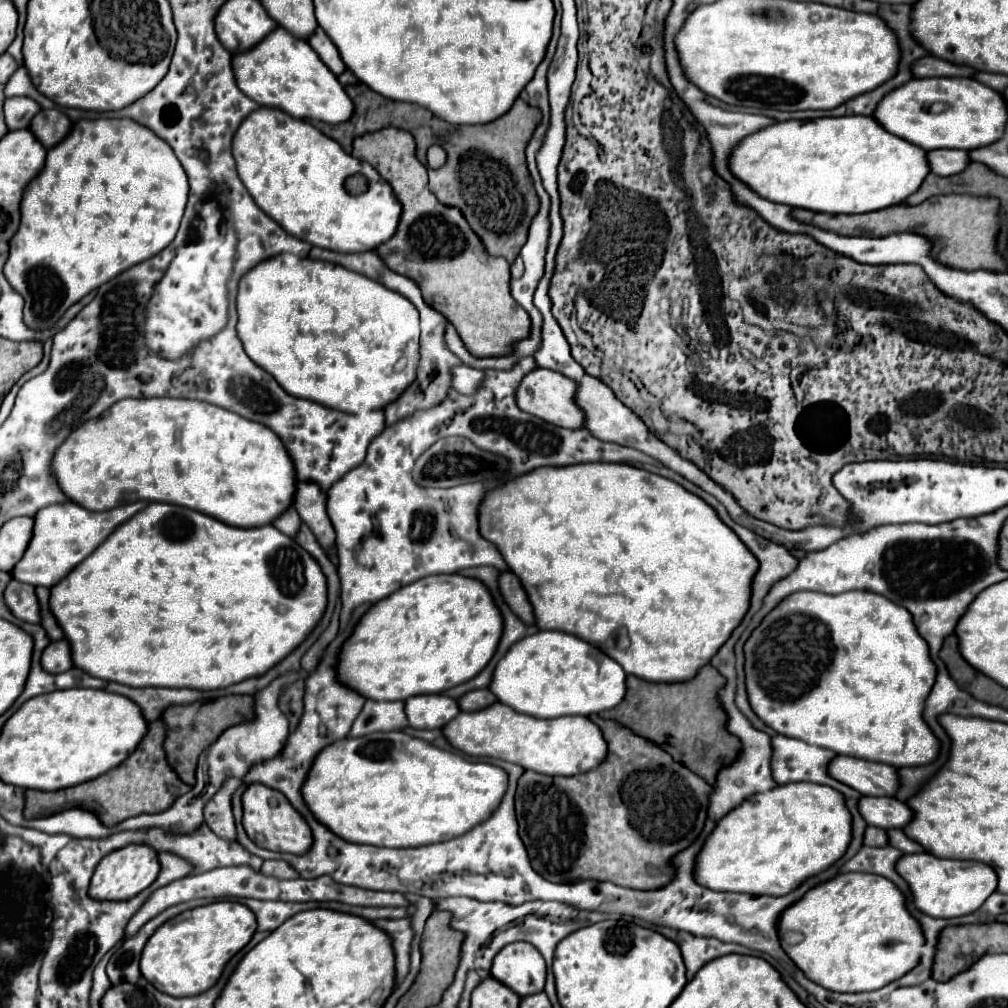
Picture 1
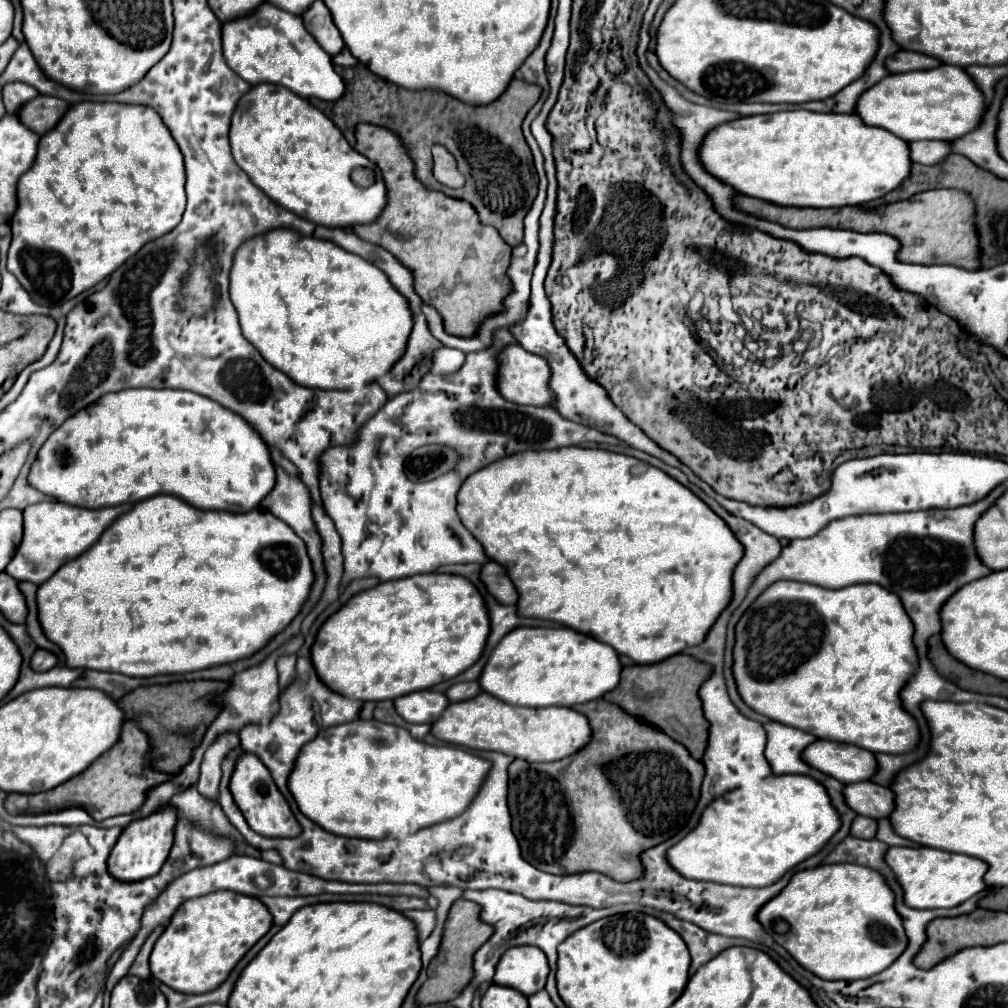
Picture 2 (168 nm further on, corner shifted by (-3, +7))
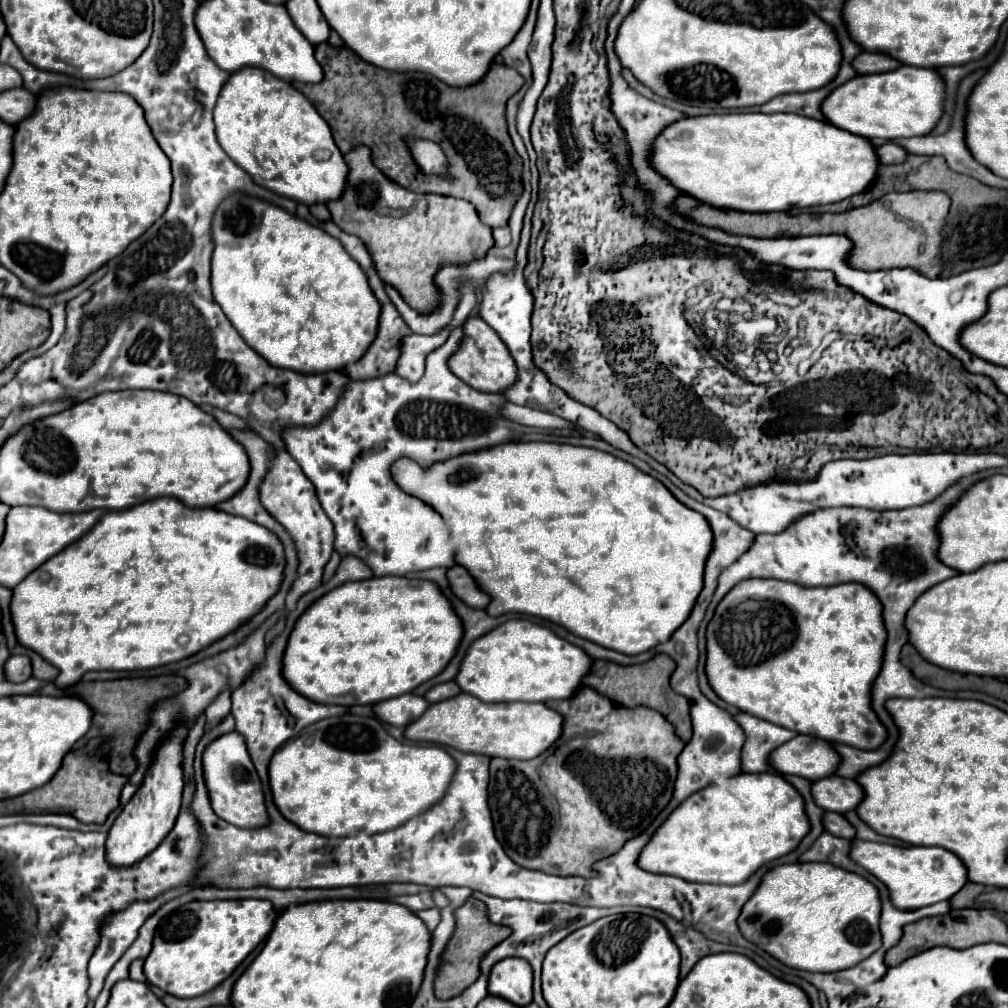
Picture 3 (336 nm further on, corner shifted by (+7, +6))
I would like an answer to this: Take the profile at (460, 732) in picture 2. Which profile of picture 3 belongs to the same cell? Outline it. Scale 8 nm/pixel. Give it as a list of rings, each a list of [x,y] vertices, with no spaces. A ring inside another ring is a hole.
[[[469,693],[429,705],[427,713],[413,721],[405,737],[455,747],[463,753],[479,753],[503,759],[535,759],[547,751],[563,731],[563,717],[543,703],[481,703]]]

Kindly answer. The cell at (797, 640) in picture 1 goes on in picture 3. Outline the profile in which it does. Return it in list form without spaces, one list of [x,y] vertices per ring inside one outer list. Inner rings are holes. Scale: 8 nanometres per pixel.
[[[747,579],[735,585],[735,589],[731,589],[727,597],[715,609],[715,615],[707,627],[707,667],[705,669],[707,669],[707,677],[713,691],[725,703],[741,709],[743,713],[771,721],[775,725],[787,727],[803,735],[873,751],[873,749],[879,749],[887,741],[887,729],[883,727],[875,711],[871,709],[871,689],[873,689],[873,681],[881,673],[885,643],[887,643],[887,629],[883,621],[883,605],[877,599],[877,595],[861,583],[841,583],[835,587],[801,587],[797,583],[787,583],[787,581],[777,581],[777,579]]]

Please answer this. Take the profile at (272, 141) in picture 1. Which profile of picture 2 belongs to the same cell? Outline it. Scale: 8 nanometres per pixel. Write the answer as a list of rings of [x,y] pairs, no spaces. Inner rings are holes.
[[[257,84],[257,88],[251,88],[247,94],[243,94],[231,116],[229,140],[235,162],[241,166],[243,172],[247,172],[247,176],[255,186],[259,186],[279,206],[299,216],[305,216],[315,224],[331,228],[367,224],[375,220],[385,208],[385,184],[377,166],[365,156],[357,154],[343,138],[339,128],[323,112],[319,112],[307,100],[301,100],[301,96],[293,96],[289,88],[273,88],[273,84]],[[357,168],[373,170],[375,182],[367,188],[357,186],[351,180],[351,172]]]

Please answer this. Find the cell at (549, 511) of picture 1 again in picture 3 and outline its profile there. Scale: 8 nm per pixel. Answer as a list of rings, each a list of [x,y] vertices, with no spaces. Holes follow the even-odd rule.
[[[507,443],[507,445],[497,445],[495,449],[483,449],[479,453],[453,457],[451,461],[437,463],[431,469],[421,469],[413,459],[401,457],[391,466],[391,475],[403,491],[411,495],[419,495],[419,499],[429,503],[445,519],[445,523],[451,528],[451,533],[453,529],[462,531],[461,535],[453,533],[453,541],[457,547],[455,559],[459,565],[467,567],[469,573],[477,579],[479,587],[493,597],[487,607],[487,613],[493,617],[505,613],[523,613],[523,615],[541,617],[561,627],[567,627],[567,631],[571,631],[573,635],[593,641],[601,647],[625,655],[639,655],[667,641],[687,621],[699,593],[703,591],[705,563],[707,563],[707,553],[711,551],[711,527],[707,525],[707,519],[701,513],[695,513],[693,509],[687,509],[681,501],[677,501],[661,481],[605,451],[597,451],[597,449],[591,451],[589,447],[559,445],[559,443]]]

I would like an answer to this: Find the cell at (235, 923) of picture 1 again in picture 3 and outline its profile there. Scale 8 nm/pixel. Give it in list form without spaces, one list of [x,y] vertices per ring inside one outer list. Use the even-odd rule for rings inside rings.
[[[261,899],[191,901],[159,923],[143,973],[151,985],[175,997],[203,995],[233,973],[233,969],[269,935],[275,919],[275,907]]]

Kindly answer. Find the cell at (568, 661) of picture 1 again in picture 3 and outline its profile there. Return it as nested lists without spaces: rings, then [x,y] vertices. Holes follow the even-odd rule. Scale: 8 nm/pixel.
[[[511,619],[469,647],[455,681],[465,693],[485,703],[547,703],[575,695],[591,665],[593,659],[581,647],[559,639],[551,629],[525,619]]]

